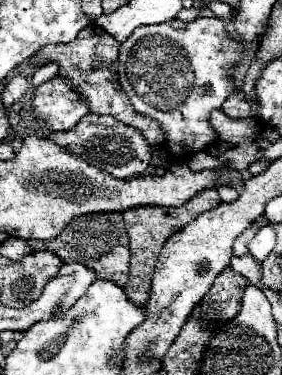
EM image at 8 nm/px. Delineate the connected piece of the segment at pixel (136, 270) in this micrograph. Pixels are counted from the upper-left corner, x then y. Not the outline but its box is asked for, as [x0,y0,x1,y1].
[124,189,220,307]

